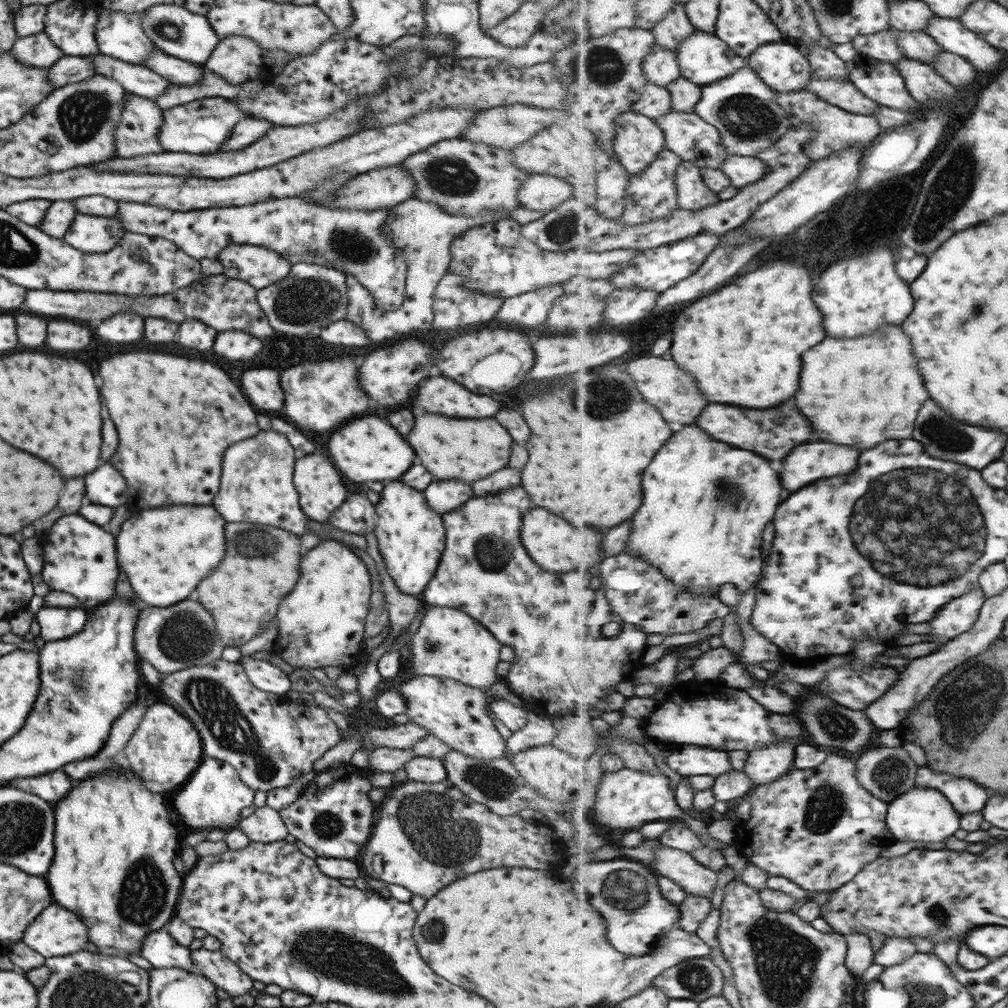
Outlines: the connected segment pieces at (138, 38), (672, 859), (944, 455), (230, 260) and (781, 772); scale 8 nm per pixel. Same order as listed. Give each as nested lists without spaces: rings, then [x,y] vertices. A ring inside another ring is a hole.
[[[103,11],[95,21],[95,41],[100,54],[115,60],[143,65],[157,48],[139,27],[140,12]]]
[[[659,842],[655,851],[656,863],[652,866],[663,877],[672,878],[679,883],[689,895],[703,895],[711,898],[713,890],[717,888],[717,871],[701,864],[691,853],[662,845]]]
[[[933,399],[925,401],[921,408],[921,416],[917,418],[917,428],[913,432],[913,438],[923,442],[927,446],[924,452],[929,452],[935,458],[941,460],[955,460],[967,466],[973,466],[977,470],[987,468],[991,462],[999,460],[1003,454],[1003,448],[1007,444],[1007,434],[1001,430],[989,430],[981,426],[971,426],[965,422],[955,422],[947,410],[943,410]]]
[[[230,244],[216,254],[216,259],[223,267],[222,274],[233,280],[242,280],[258,291],[278,280],[285,278],[290,269],[290,263],[281,258],[277,252],[265,247],[249,246],[249,244]]]
[[[797,738],[775,742],[763,750],[751,752],[745,772],[753,778],[757,786],[779,780],[795,766],[795,746]]]

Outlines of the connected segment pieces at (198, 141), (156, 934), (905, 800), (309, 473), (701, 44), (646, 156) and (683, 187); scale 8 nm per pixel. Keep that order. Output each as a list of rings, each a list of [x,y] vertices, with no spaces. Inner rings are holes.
[[[205,97],[162,110],[162,123],[156,137],[165,152],[208,155],[217,153],[217,148],[229,138],[233,126],[242,118],[248,117],[253,116],[249,112],[243,112],[230,99]]]
[[[163,926],[143,937],[137,954],[145,958],[153,968],[182,968],[191,972],[195,968],[190,961],[189,953],[187,947],[177,944]]]
[[[914,787],[889,803],[887,824],[892,840],[935,844],[953,836],[961,828],[961,819],[961,814],[945,793],[935,788]]]
[[[309,454],[295,460],[293,486],[299,494],[299,506],[311,520],[325,523],[347,496],[341,476],[333,464],[319,454]]]
[[[699,29],[681,44],[677,54],[682,76],[702,88],[747,66],[747,60],[738,56],[720,37]]]
[[[629,111],[615,119],[614,152],[620,164],[638,175],[649,168],[666,148],[664,129],[653,118]]]
[[[681,162],[675,180],[681,209],[694,211],[722,202],[717,193],[705,184],[701,169],[693,162]]]

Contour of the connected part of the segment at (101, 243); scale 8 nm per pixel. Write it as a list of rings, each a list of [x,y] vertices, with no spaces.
[[[77,214],[63,240],[81,252],[99,254],[107,252],[125,232],[119,220],[103,218],[103,216],[85,216]]]

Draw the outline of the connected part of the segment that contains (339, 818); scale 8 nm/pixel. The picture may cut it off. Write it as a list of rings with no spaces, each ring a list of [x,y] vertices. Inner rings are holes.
[[[335,763],[324,771],[316,771],[313,780],[307,784],[297,799],[286,808],[278,810],[287,832],[311,848],[317,857],[354,860],[366,843],[373,825],[375,814],[374,804],[369,801],[369,789],[373,784],[369,783],[371,771],[359,770],[347,763]]]

